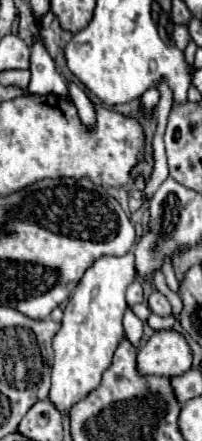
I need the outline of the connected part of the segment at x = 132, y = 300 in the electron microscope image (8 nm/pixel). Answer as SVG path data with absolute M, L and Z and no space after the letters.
M134 281L128 291L126 291L126 303L128 305L136 305L136 303L142 303L144 297L142 297L142 285L138 281Z

